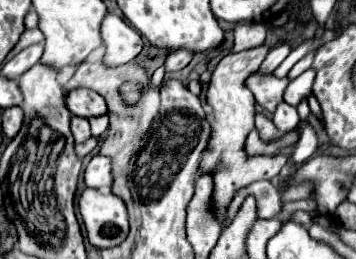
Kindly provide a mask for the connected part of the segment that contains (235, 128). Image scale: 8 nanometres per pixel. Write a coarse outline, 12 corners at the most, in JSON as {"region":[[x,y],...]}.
{"region":[[268,46],[224,56],[206,88],[212,174],[220,224],[240,188],[276,178],[284,154],[248,156],[256,100],[246,88]]}

